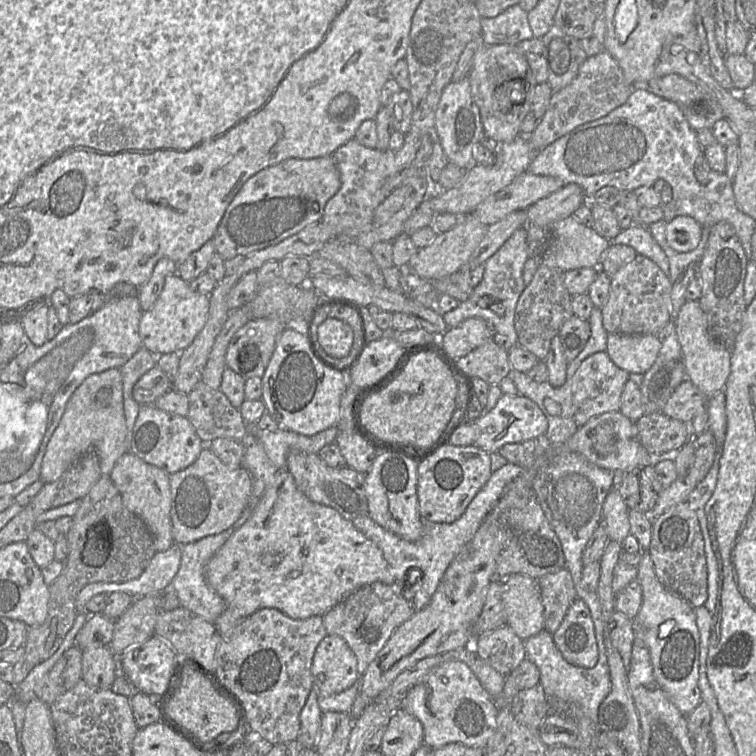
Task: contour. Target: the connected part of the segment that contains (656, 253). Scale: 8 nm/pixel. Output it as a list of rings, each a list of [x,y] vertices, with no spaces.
[[[634,223],[629,228],[621,230],[616,237],[609,240],[610,244],[631,246],[639,255],[643,255],[654,263],[669,277],[669,260],[652,237],[648,227],[641,223]]]

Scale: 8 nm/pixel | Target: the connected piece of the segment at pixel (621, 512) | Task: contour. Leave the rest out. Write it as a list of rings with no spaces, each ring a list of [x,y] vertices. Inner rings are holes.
[[[611,489],[603,503],[600,522],[610,540],[623,543],[630,534],[629,511],[620,494]]]

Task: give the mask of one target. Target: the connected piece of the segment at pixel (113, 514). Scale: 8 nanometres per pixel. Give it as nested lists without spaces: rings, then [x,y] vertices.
[[[101,475],[97,483],[81,499],[80,507],[72,518],[73,524],[66,534],[68,557],[64,562],[62,573],[49,585],[50,597],[47,617],[41,625],[28,627],[24,654],[13,665],[14,679],[12,684],[15,687],[27,677],[36,665],[49,659],[58,650],[74,624],[77,616],[76,598],[85,586],[92,583],[123,583],[134,580],[145,571],[157,552],[153,536],[147,525],[124,505],[122,496],[110,475]]]

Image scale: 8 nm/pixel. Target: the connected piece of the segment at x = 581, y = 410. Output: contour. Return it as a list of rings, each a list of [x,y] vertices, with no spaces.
[[[606,352],[588,356],[572,378],[573,418],[578,427],[592,417],[620,410],[621,394],[629,379],[629,373],[616,366]]]

